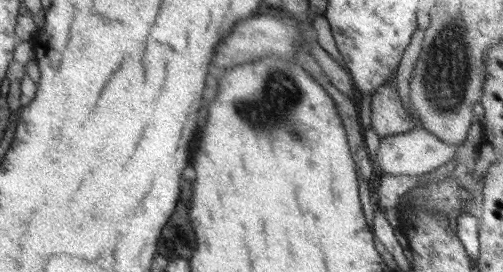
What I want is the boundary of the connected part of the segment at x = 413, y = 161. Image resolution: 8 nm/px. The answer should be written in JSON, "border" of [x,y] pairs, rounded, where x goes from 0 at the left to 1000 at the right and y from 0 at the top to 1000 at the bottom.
{"border":[[[831,456],[811,489],[755,507],[755,537],[751,537],[748,588],[744,588],[742,607],[748,632],[763,629],[763,640],[779,647],[835,651],[903,585],[907,551],[911,551],[911,537],[883,526],[883,518]]]}

